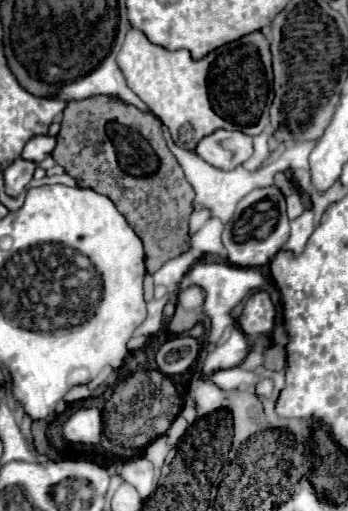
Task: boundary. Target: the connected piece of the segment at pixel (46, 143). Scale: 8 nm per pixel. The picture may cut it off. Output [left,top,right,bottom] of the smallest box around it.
[22,134,58,164]

